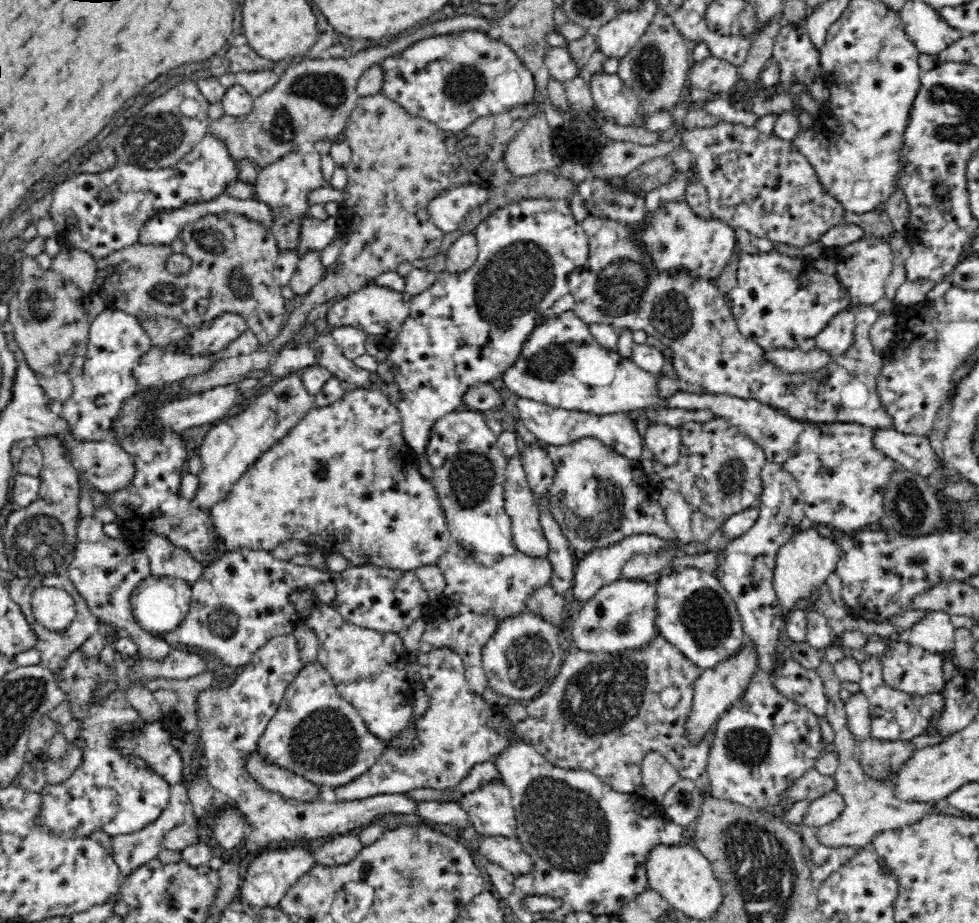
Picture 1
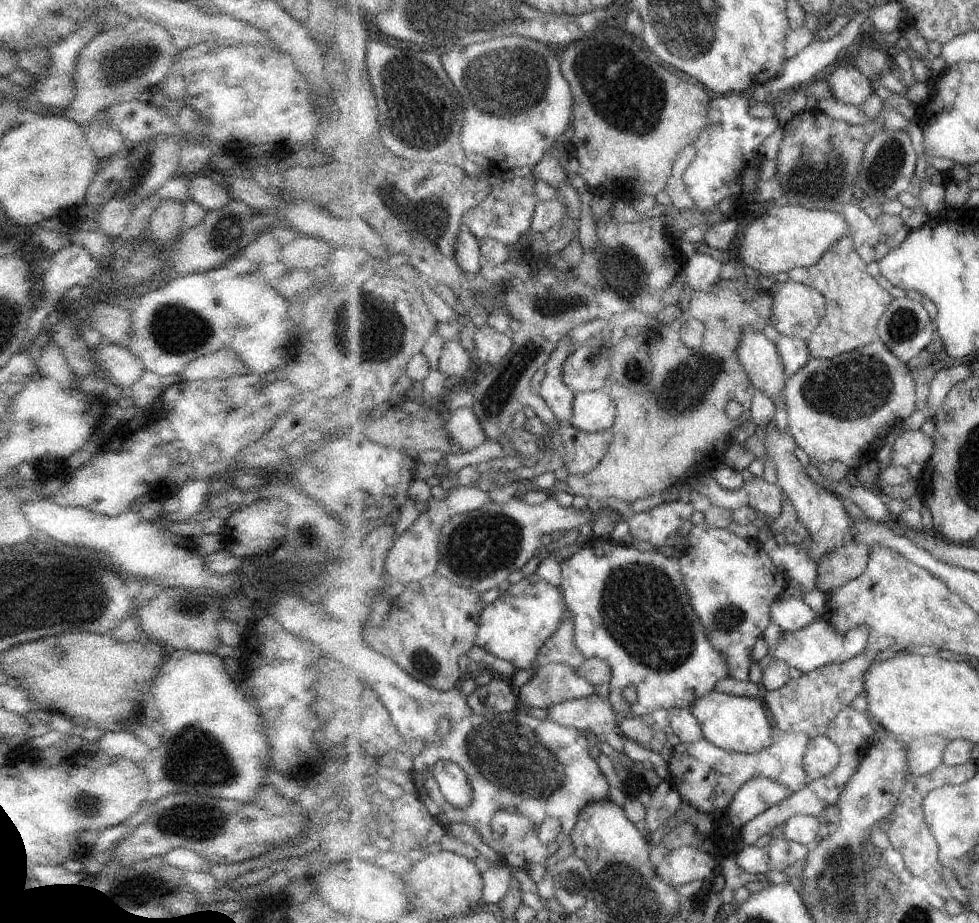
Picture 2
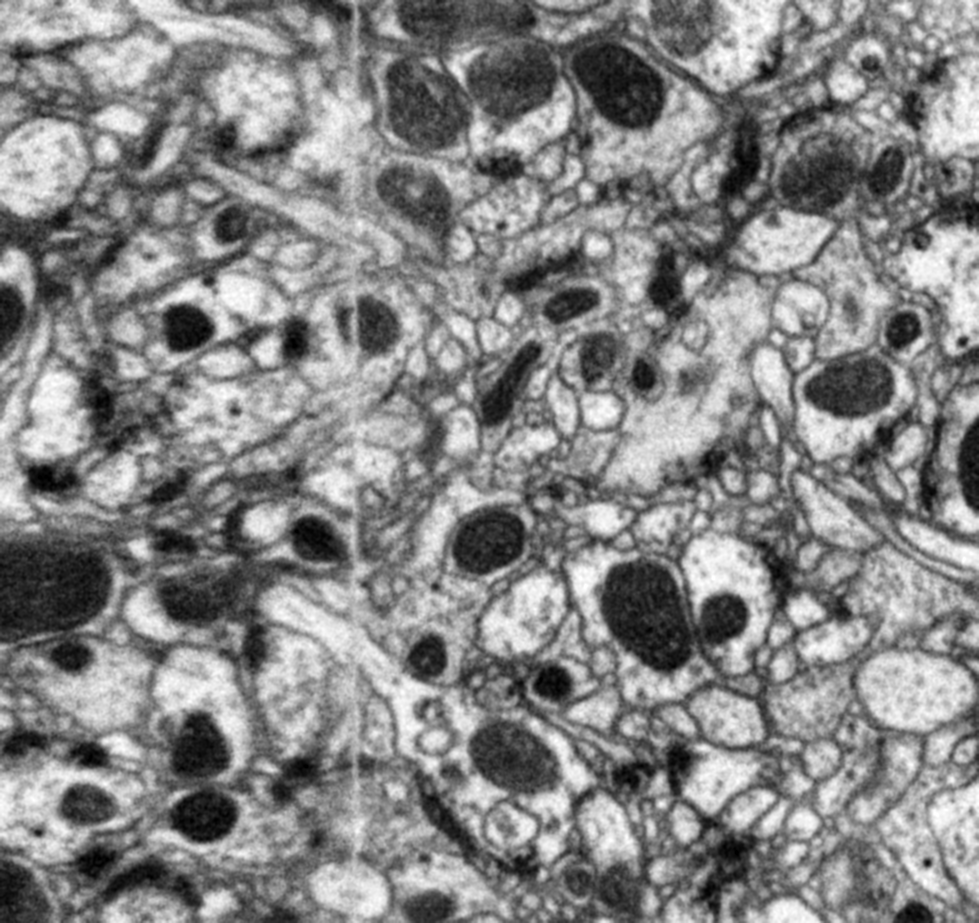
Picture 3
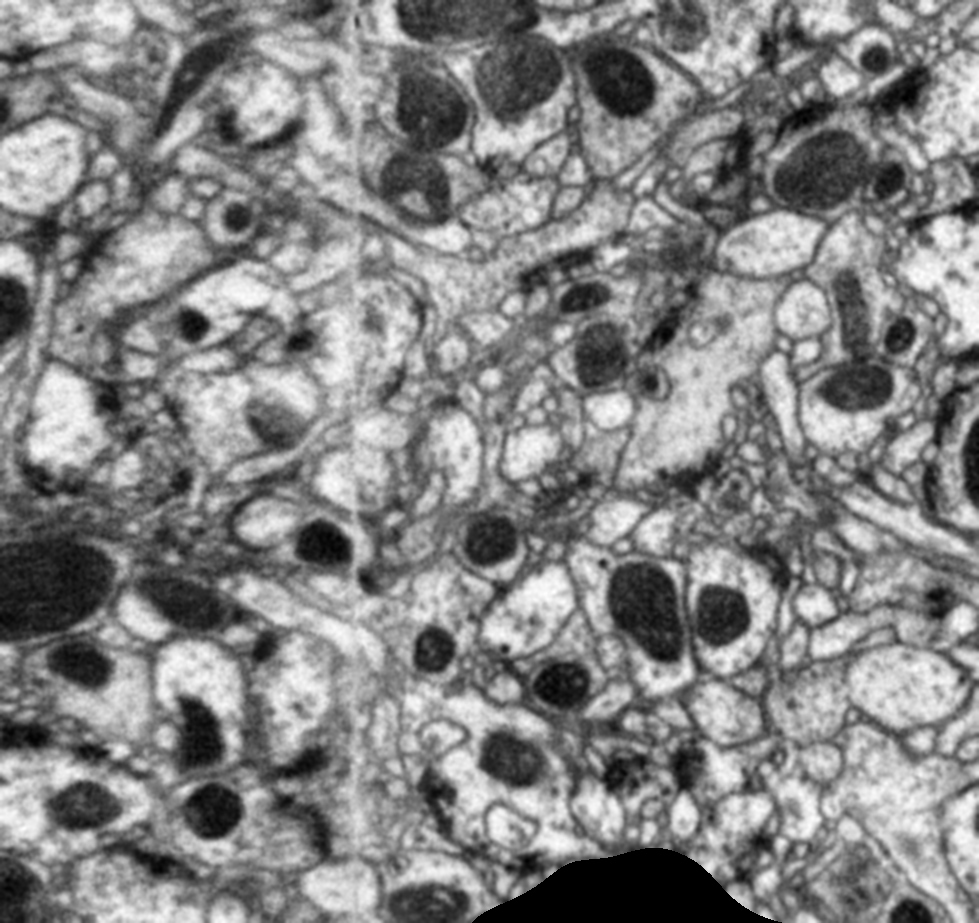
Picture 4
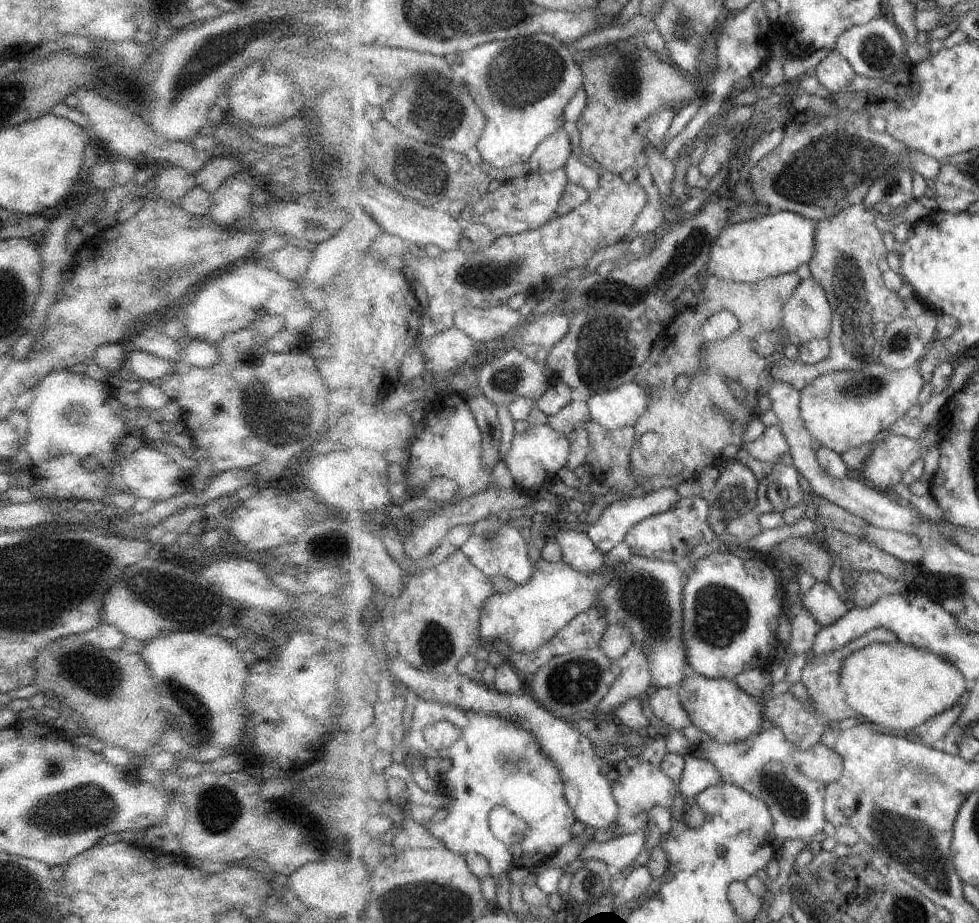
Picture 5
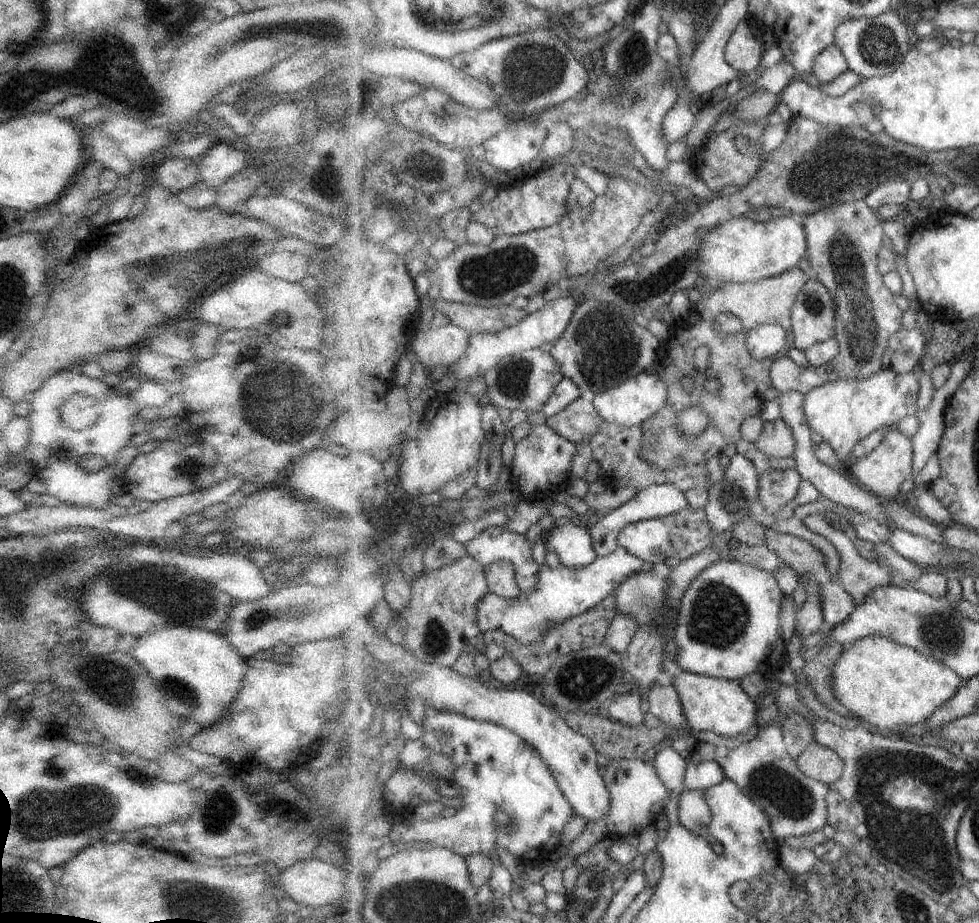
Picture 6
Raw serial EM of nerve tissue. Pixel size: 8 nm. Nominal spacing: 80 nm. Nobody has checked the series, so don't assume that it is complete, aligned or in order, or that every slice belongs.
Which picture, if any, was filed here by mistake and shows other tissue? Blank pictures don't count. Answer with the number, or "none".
1

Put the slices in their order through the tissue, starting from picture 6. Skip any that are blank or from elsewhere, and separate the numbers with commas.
6, 5, 4, 3, 2

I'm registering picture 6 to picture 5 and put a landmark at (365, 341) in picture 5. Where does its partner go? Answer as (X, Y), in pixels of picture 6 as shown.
(365, 341)

